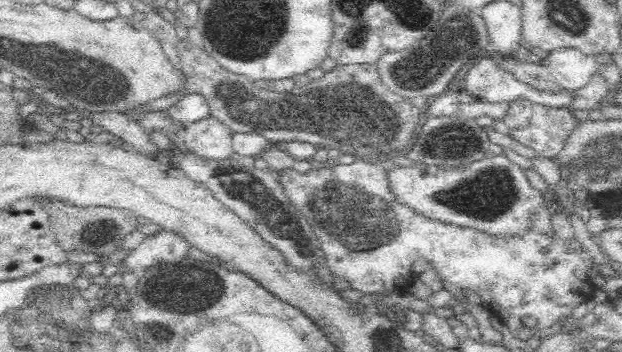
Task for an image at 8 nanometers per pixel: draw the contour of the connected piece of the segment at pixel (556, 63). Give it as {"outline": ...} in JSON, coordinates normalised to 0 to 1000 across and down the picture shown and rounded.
{"outline":[[[899,136],[883,151],[879,188],[889,230],[913,264],[944,241],[957,213],[957,162],[924,136]]]}

